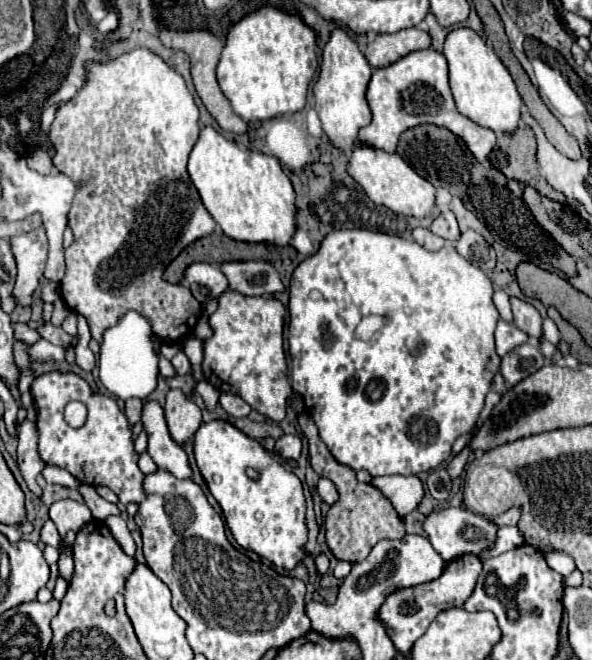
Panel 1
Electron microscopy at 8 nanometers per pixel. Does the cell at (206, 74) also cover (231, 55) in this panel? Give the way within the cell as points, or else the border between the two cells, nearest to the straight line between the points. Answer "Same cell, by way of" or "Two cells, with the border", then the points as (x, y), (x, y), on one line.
Two cells, with the border (224, 39), (225, 46), (217, 67), (217, 81), (224, 96), (230, 101), (232, 110), (249, 125)

